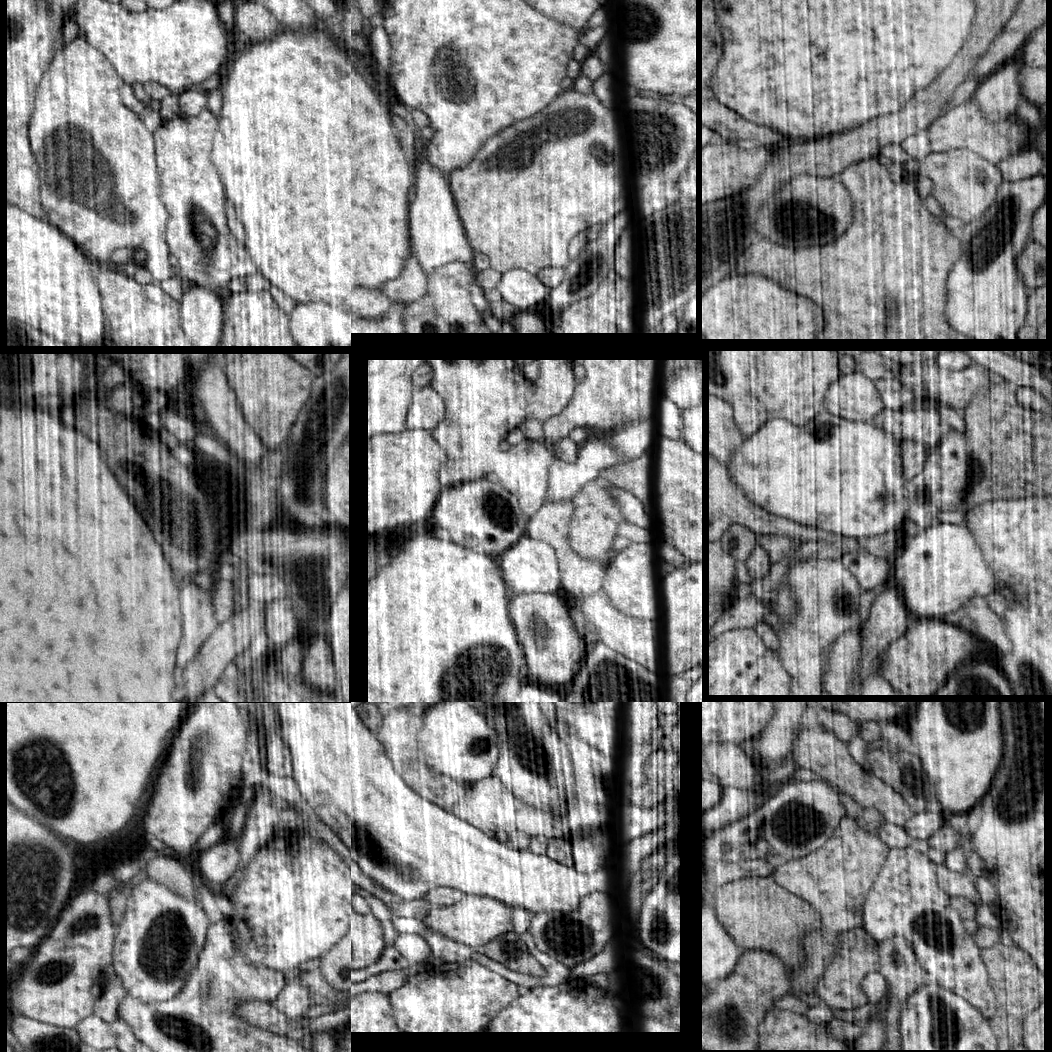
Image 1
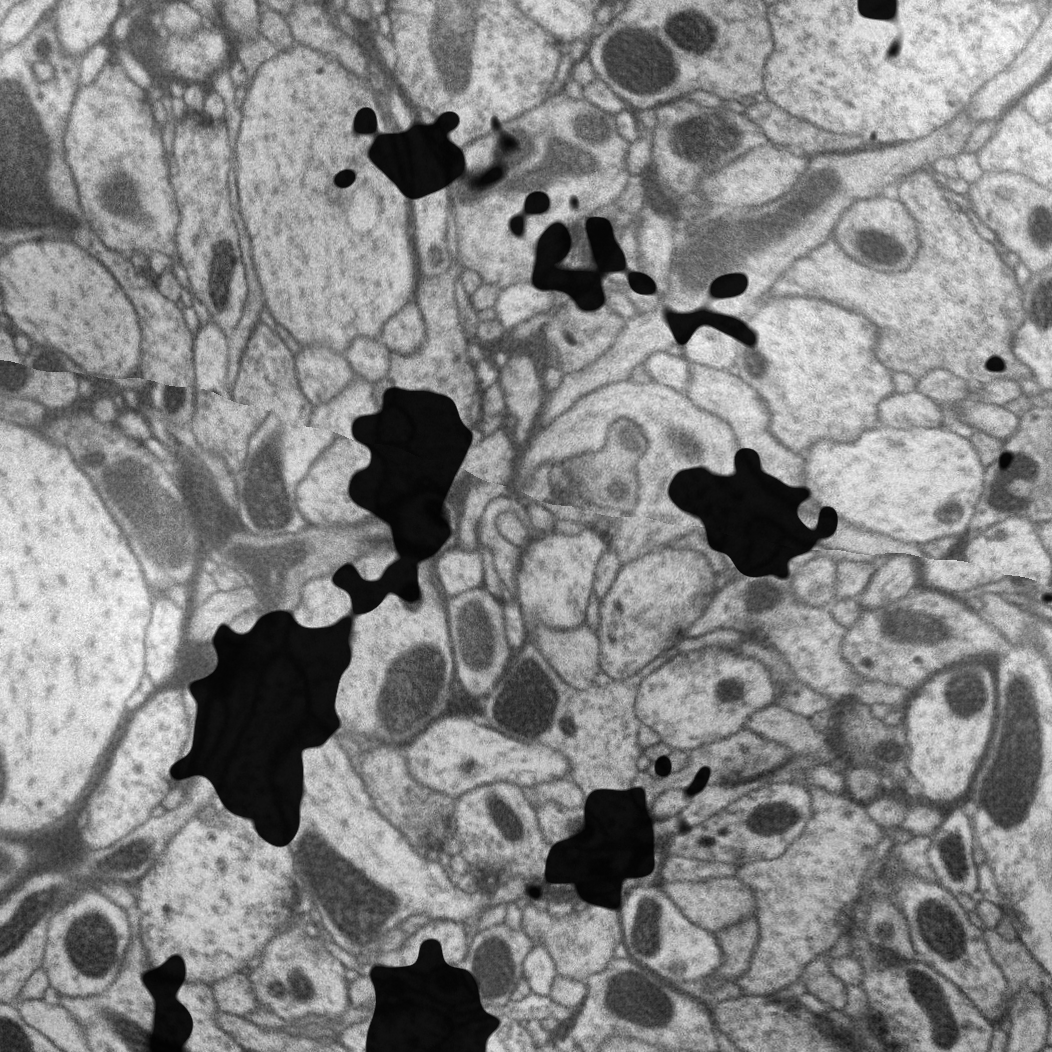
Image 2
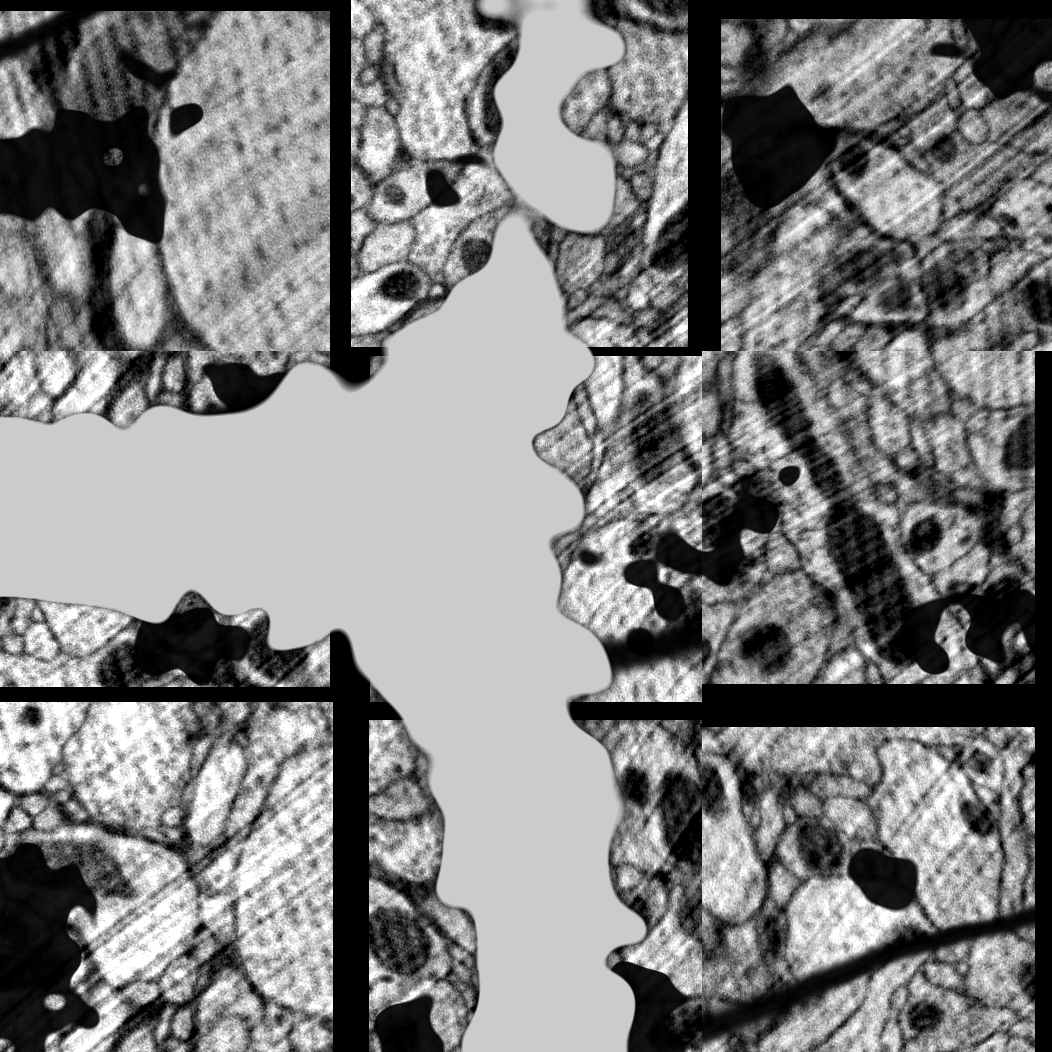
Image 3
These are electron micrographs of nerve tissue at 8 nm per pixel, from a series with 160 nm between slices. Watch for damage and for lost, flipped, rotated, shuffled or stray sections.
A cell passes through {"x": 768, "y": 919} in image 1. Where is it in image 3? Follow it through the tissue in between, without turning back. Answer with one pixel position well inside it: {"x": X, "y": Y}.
{"x": 390, "y": 244}

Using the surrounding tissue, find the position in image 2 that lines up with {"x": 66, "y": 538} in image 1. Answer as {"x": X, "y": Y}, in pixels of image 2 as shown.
{"x": 47, "y": 530}

